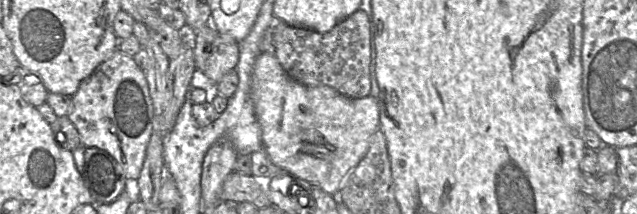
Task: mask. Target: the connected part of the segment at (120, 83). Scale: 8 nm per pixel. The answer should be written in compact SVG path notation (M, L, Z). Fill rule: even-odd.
M118 48L71 97L69 120L76 127L81 147L96 147L108 152L121 167L127 181L137 182L153 130L153 104L144 72L134 59Z

